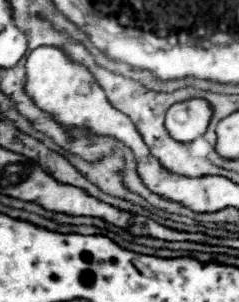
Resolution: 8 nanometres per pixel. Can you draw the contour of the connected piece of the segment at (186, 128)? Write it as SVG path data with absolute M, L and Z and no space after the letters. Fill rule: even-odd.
M189 98L169 108L165 128L179 142L193 142L203 136L211 122L211 104L205 98Z

